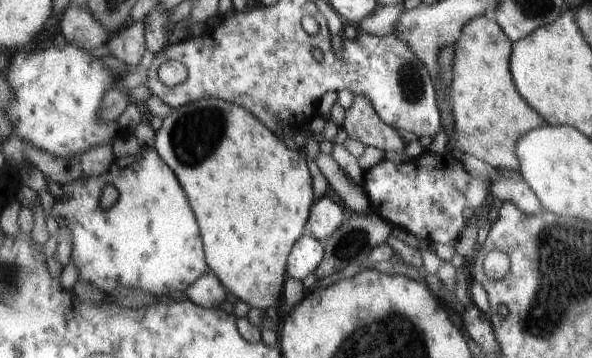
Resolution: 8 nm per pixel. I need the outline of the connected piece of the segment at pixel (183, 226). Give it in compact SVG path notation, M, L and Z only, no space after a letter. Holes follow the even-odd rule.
M143 148L136 155L115 157L110 171L103 176L90 176L64 184L61 198L55 199L53 211L59 227L71 230L74 235L74 263L80 269L79 279L92 283L106 293L114 293L120 287L136 287L152 293L157 298L170 295L172 291L187 292L201 277L210 273L206 261L202 229L198 225L196 213L177 172L154 148ZM114 184L118 189L120 201L112 209L102 209L102 191Z

